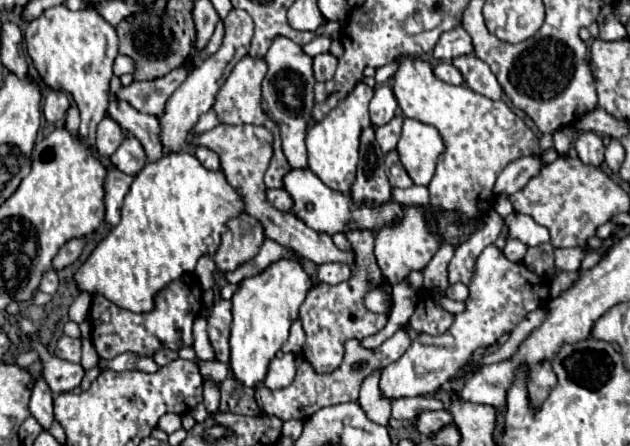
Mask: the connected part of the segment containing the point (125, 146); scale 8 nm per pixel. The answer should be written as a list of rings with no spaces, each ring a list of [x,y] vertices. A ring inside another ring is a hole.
[[[128,135],[124,139],[124,143],[116,149],[116,153],[110,155],[110,161],[114,163],[114,167],[118,167],[120,171],[124,171],[126,175],[132,175],[132,177],[136,177],[148,163],[144,149],[134,135]]]

